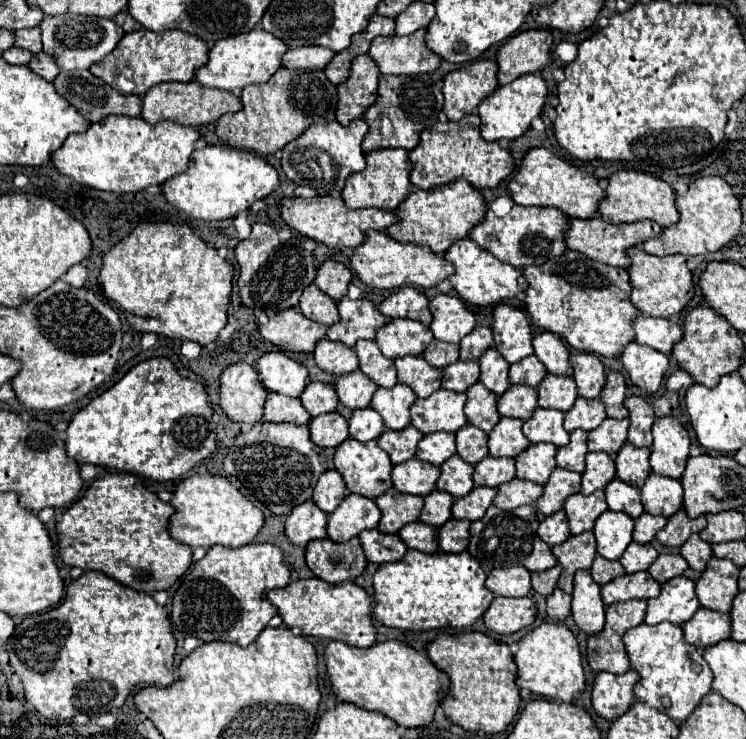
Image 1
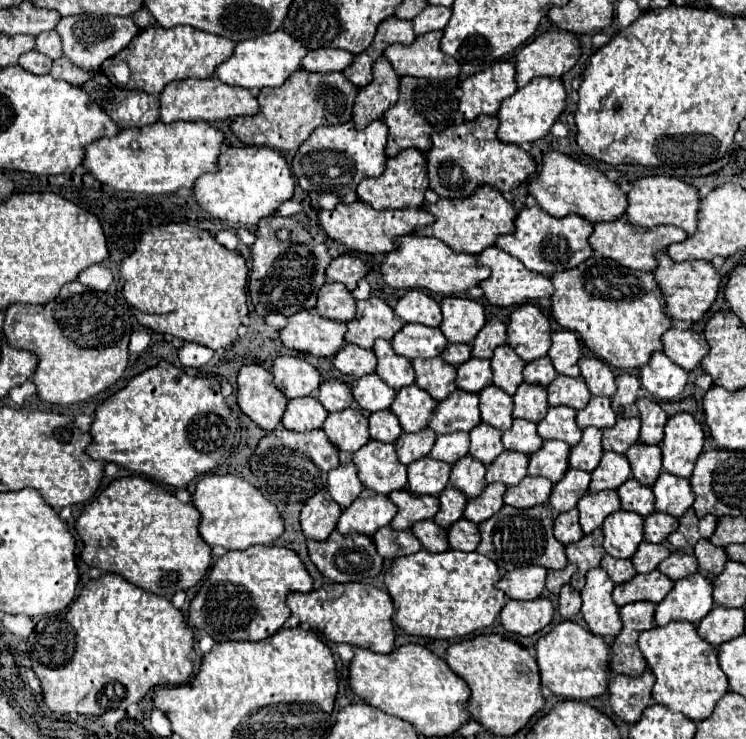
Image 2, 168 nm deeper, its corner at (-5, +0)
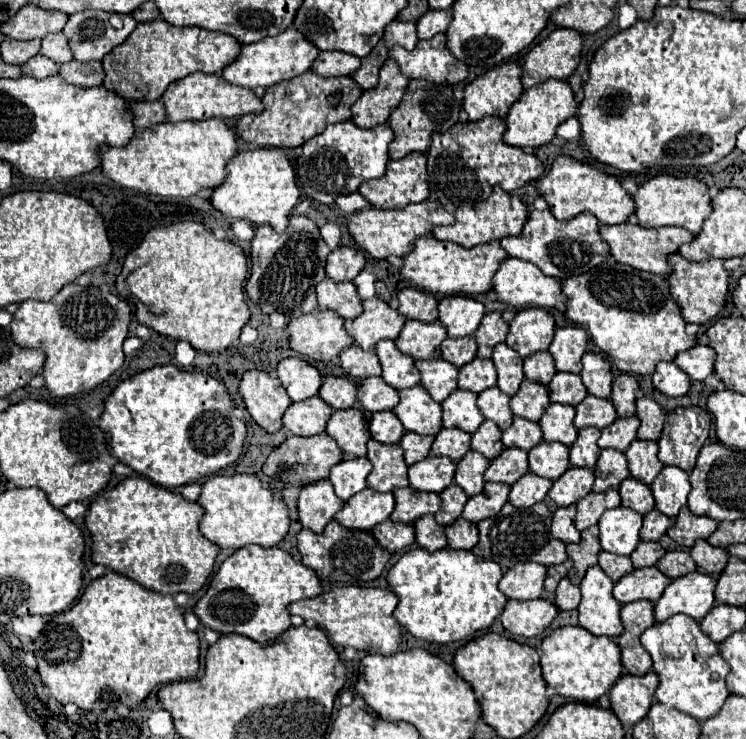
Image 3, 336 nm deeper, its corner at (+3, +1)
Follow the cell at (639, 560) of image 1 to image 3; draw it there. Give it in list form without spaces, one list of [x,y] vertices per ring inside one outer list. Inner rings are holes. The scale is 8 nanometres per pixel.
[[[640,542],[636,546],[636,550],[630,554],[634,568],[646,568],[646,566],[654,566],[662,556],[664,556],[664,548],[658,542]]]

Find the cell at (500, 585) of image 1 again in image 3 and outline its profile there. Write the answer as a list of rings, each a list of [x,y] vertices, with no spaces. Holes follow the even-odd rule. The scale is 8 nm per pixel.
[[[536,562],[516,564],[502,576],[500,590],[508,598],[532,600],[542,594],[544,578],[546,578],[546,566],[536,564]]]

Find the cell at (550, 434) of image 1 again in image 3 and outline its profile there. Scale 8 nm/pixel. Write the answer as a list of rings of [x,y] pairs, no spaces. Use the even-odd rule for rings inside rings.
[[[550,404],[540,418],[540,428],[546,442],[562,442],[566,446],[574,444],[578,430],[572,424],[574,420],[574,408],[566,404]]]

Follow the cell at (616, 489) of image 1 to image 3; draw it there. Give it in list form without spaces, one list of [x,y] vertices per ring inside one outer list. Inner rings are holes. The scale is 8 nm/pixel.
[[[626,478],[620,488],[620,498],[622,498],[622,506],[628,506],[630,510],[636,510],[638,514],[646,514],[650,510],[654,510],[654,498],[650,492],[650,486],[634,480],[634,478]]]

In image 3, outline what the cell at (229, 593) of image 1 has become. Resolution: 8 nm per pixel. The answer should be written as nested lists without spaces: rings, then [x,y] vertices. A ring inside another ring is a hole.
[[[244,546],[220,564],[206,594],[196,602],[194,614],[200,618],[202,626],[220,634],[242,634],[264,644],[274,642],[278,634],[290,628],[290,614],[286,610],[290,602],[314,598],[320,592],[318,576],[288,552],[276,546]]]

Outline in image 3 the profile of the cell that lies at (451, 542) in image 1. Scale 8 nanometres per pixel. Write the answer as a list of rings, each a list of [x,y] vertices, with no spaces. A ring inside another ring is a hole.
[[[458,518],[450,526],[446,526],[446,536],[448,536],[448,546],[458,548],[458,550],[472,550],[478,542],[478,528],[476,524]]]

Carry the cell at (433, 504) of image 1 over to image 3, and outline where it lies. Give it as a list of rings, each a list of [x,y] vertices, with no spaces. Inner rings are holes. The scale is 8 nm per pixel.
[[[450,484],[446,490],[440,492],[440,498],[442,498],[442,506],[440,510],[434,514],[436,522],[442,524],[442,526],[448,526],[452,524],[456,518],[460,518],[462,514],[462,508],[468,500],[468,496],[464,494],[464,490],[456,484]]]

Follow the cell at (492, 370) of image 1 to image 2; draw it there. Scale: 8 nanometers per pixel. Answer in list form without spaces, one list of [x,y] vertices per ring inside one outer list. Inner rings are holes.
[[[500,345],[494,351],[492,357],[492,371],[494,371],[494,385],[506,391],[508,395],[514,395],[522,379],[524,361],[516,355],[516,351],[510,345]]]

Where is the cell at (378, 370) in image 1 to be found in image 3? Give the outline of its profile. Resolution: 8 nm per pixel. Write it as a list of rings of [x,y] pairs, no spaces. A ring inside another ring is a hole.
[[[380,340],[380,344],[376,344],[376,354],[382,364],[382,378],[392,388],[404,390],[420,382],[420,374],[414,366],[414,360],[402,354],[392,340]]]

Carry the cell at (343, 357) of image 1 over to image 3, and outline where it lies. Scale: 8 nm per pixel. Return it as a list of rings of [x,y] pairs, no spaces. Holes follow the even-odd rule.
[[[356,344],[344,348],[340,352],[340,366],[352,380],[362,380],[368,376],[380,376],[380,360],[374,350],[356,348]]]

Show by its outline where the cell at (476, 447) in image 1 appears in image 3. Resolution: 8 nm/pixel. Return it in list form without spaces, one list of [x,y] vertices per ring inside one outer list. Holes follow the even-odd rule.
[[[484,420],[482,426],[472,434],[472,450],[480,452],[488,460],[496,458],[504,450],[500,434],[500,428],[492,420]]]

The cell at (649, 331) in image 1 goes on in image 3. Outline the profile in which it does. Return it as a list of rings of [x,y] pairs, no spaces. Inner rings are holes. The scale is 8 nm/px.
[[[694,344],[692,348],[680,352],[674,364],[680,366],[692,380],[704,380],[714,372],[714,350],[704,344]]]

